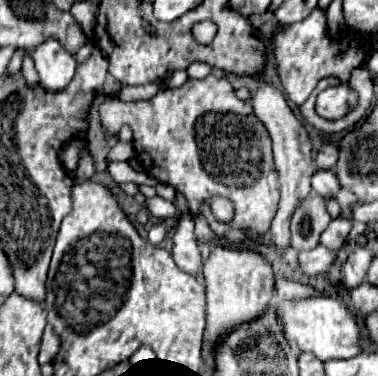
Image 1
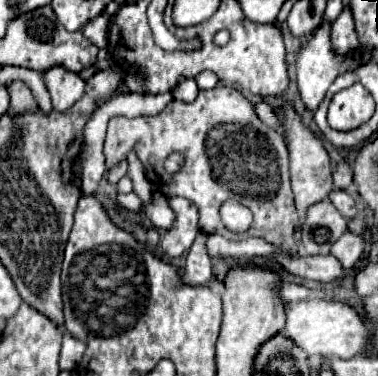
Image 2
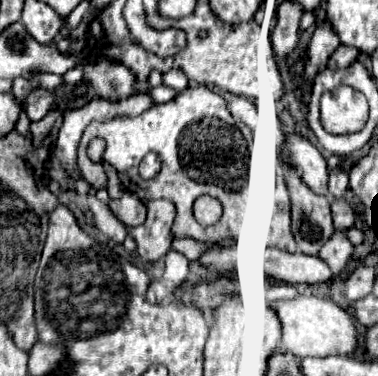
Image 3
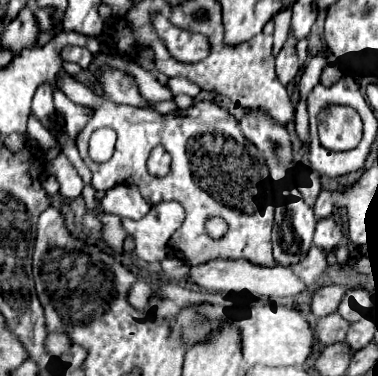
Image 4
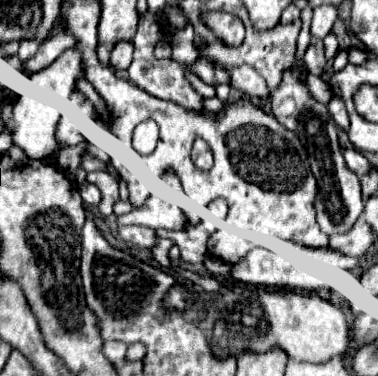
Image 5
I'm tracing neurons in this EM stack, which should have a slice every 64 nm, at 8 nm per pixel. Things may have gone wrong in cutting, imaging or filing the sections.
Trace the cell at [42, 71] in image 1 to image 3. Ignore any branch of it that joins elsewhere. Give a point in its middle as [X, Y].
[40, 101]

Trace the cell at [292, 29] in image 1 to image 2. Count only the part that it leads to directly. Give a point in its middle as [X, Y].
[318, 65]

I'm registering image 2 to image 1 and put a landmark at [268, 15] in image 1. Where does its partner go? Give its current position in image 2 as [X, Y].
[279, 21]

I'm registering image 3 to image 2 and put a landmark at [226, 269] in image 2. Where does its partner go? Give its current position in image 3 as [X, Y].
[205, 268]

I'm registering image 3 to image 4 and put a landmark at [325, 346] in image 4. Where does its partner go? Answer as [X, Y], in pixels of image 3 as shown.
[359, 333]

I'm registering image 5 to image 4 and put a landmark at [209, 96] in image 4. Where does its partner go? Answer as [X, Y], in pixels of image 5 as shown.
[243, 86]

